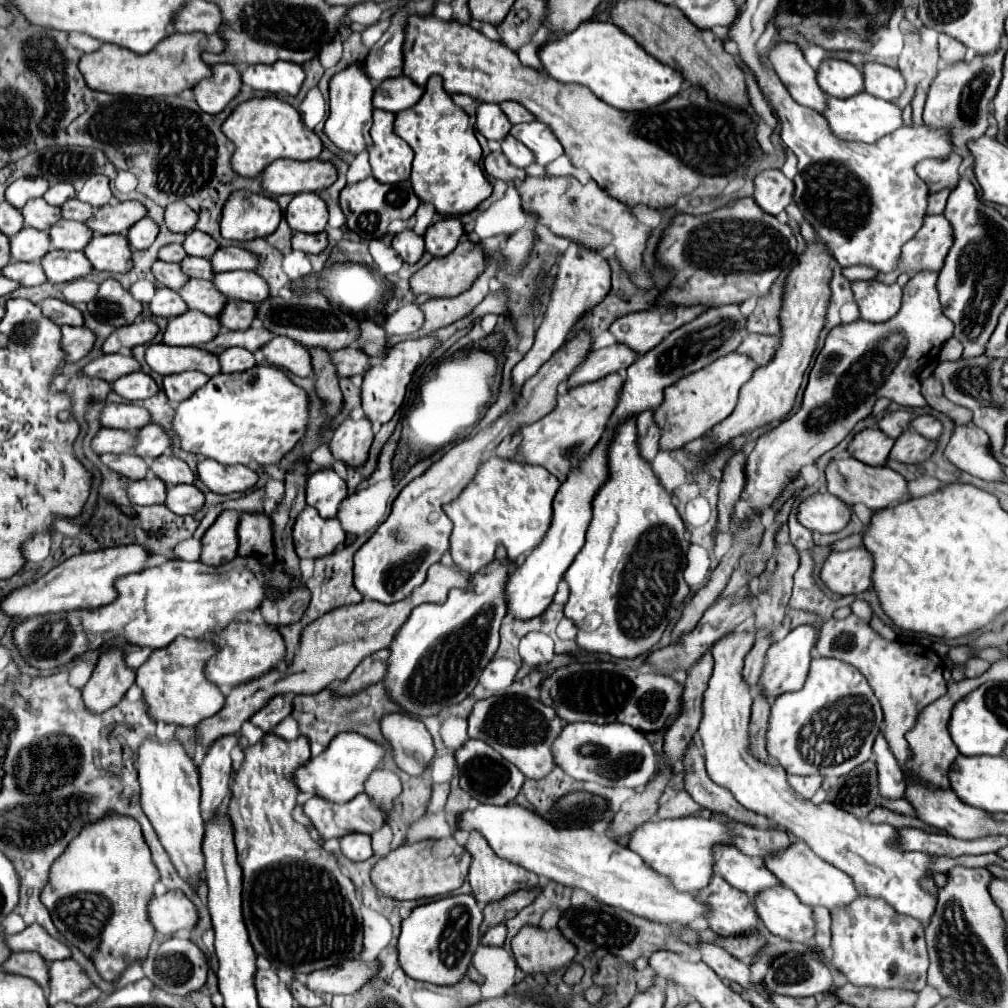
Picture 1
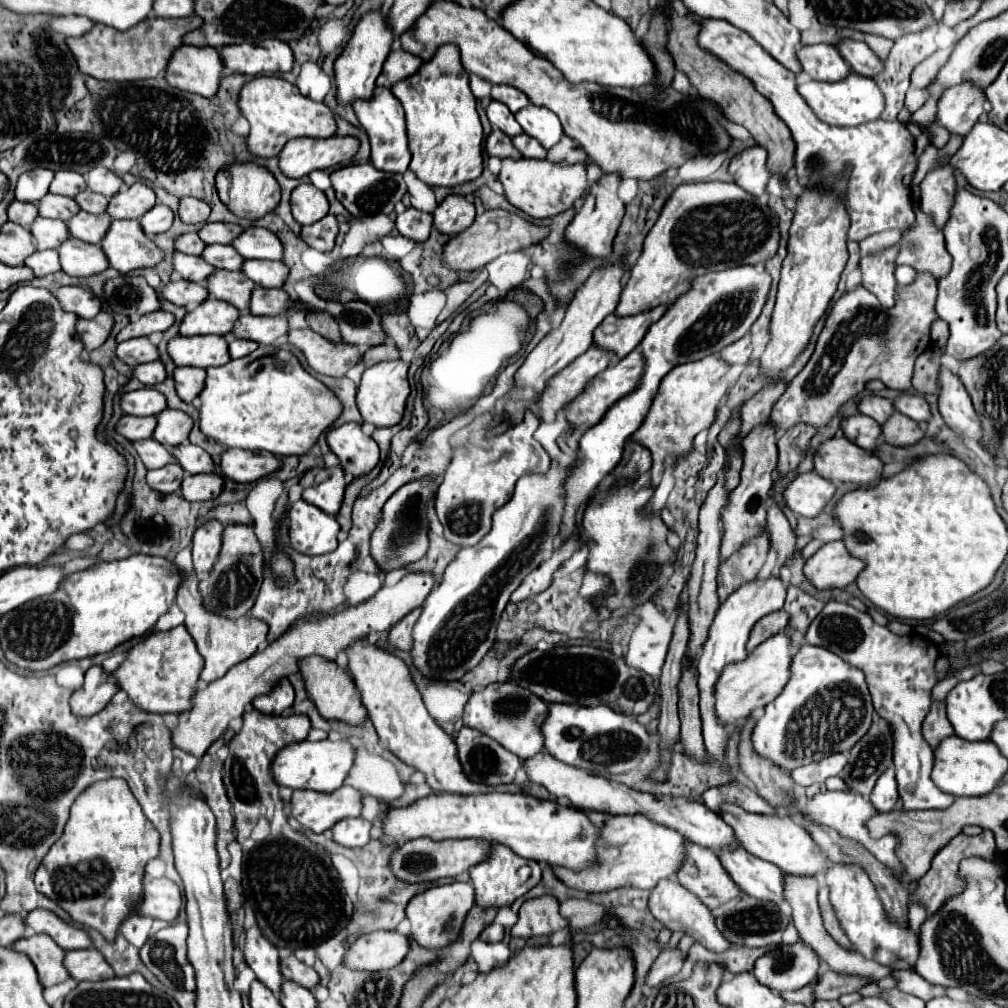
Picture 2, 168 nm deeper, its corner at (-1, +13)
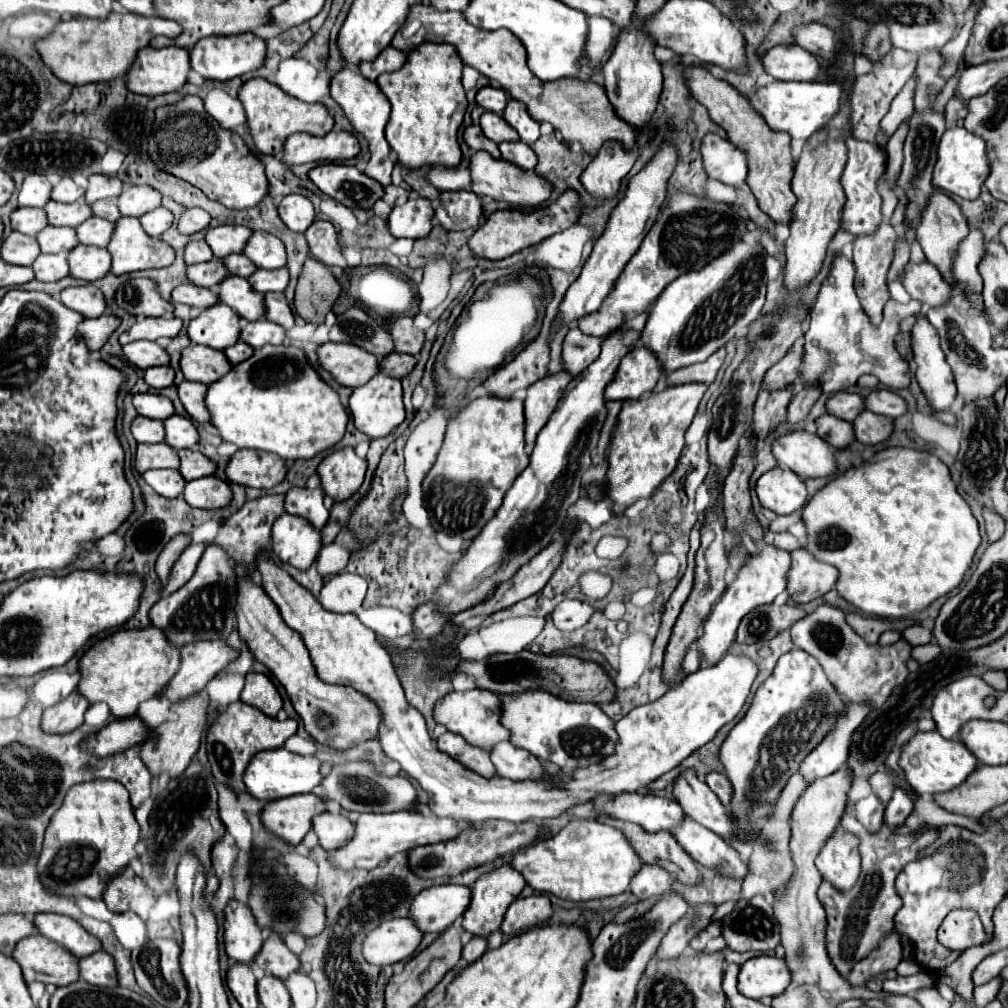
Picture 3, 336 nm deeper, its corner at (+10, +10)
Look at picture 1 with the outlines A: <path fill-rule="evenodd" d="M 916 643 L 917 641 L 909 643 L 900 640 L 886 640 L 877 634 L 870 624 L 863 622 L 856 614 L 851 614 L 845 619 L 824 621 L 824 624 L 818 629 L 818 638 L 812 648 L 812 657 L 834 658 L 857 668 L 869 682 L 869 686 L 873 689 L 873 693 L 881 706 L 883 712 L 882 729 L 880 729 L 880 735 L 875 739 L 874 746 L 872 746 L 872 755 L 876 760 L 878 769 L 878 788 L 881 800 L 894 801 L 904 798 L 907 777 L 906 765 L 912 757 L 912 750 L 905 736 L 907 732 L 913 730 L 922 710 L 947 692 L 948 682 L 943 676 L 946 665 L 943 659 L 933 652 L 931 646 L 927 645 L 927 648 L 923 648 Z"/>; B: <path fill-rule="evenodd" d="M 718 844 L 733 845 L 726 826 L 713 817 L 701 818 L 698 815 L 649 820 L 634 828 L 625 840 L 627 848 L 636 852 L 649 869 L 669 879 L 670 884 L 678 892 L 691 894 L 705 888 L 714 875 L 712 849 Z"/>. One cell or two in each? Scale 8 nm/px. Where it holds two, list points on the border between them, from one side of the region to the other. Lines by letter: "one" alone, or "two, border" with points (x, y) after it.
A: two, border (880, 735), (884, 738), (888, 745), (888, 750), (900, 768), (905, 772)
B: one

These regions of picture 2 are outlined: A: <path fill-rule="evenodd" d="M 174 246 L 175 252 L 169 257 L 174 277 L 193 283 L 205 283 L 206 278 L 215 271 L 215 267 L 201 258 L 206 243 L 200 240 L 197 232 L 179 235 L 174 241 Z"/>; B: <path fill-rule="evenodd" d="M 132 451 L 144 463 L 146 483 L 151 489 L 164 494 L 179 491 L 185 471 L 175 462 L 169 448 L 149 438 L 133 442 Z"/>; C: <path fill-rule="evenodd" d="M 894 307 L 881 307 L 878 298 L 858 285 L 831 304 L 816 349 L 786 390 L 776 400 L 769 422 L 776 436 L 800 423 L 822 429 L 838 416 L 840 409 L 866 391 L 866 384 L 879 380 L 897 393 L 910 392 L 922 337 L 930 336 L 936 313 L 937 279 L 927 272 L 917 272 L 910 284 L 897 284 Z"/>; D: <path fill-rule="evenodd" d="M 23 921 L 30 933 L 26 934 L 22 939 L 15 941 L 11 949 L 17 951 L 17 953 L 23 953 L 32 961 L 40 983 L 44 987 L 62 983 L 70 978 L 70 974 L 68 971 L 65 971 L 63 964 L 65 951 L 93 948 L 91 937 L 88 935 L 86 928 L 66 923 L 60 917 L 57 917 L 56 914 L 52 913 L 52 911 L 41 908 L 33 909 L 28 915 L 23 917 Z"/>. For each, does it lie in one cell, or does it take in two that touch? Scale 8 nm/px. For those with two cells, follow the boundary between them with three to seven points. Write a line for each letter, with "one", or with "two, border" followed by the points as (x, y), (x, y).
A: two, border (175, 251), (178, 250), (186, 254), (200, 256)
B: two, border (174, 462), (171, 461), (163, 466), (147, 470)
C: one
D: two, border (30, 933), (47, 934), (64, 951)

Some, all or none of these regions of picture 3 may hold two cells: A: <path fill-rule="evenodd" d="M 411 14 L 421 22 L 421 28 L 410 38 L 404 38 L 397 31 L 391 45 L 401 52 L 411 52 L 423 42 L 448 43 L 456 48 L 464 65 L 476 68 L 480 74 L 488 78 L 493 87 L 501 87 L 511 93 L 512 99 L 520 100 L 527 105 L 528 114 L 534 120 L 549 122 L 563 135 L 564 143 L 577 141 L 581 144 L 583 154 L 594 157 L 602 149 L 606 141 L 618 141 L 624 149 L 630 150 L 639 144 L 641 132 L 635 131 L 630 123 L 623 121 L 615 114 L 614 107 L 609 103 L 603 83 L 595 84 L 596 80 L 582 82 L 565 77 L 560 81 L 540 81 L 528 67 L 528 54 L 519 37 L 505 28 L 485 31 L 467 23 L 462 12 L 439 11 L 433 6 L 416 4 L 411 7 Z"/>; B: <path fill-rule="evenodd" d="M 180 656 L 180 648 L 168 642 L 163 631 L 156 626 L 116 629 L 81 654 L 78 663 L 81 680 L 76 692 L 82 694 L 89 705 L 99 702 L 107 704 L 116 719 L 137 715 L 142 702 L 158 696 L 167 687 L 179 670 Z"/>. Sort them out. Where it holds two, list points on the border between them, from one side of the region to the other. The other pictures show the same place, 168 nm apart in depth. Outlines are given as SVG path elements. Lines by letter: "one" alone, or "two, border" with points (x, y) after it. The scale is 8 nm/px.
A: one
B: one

